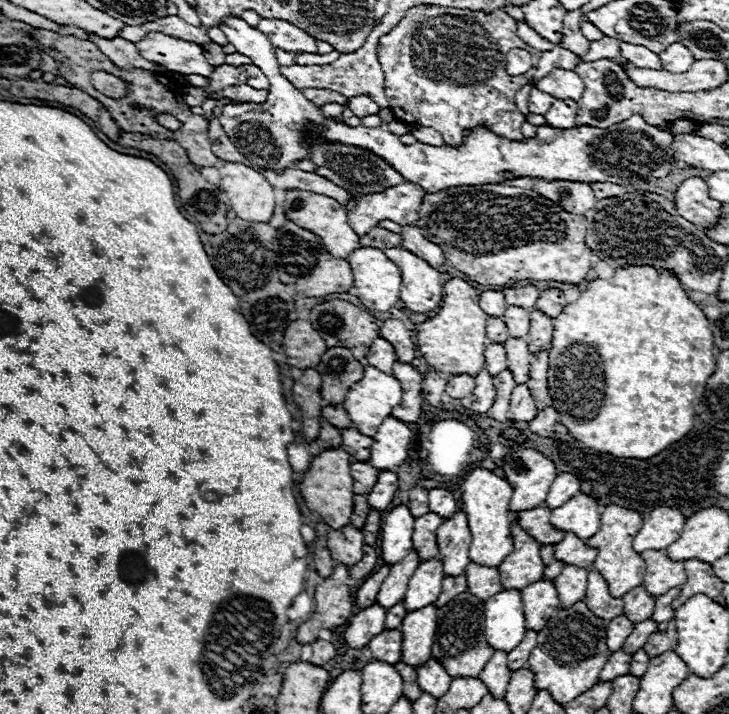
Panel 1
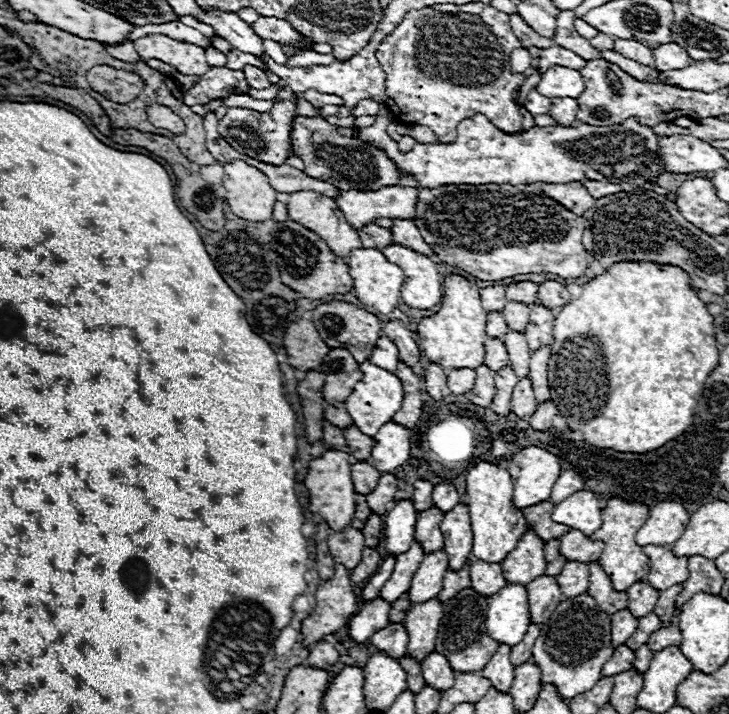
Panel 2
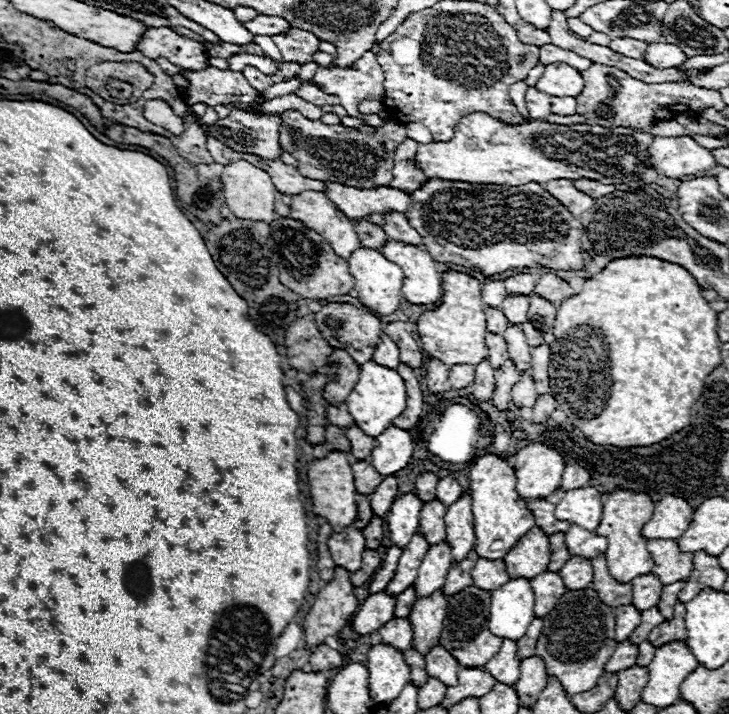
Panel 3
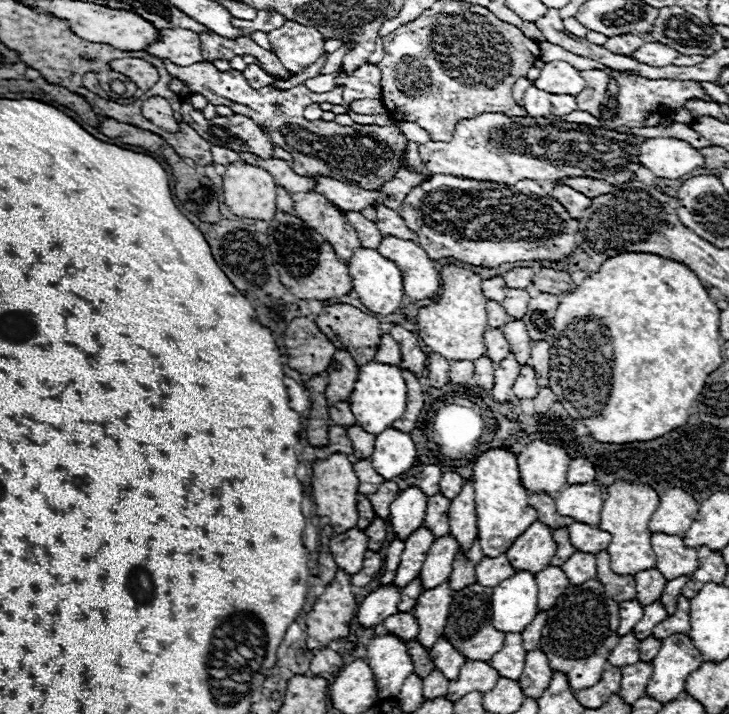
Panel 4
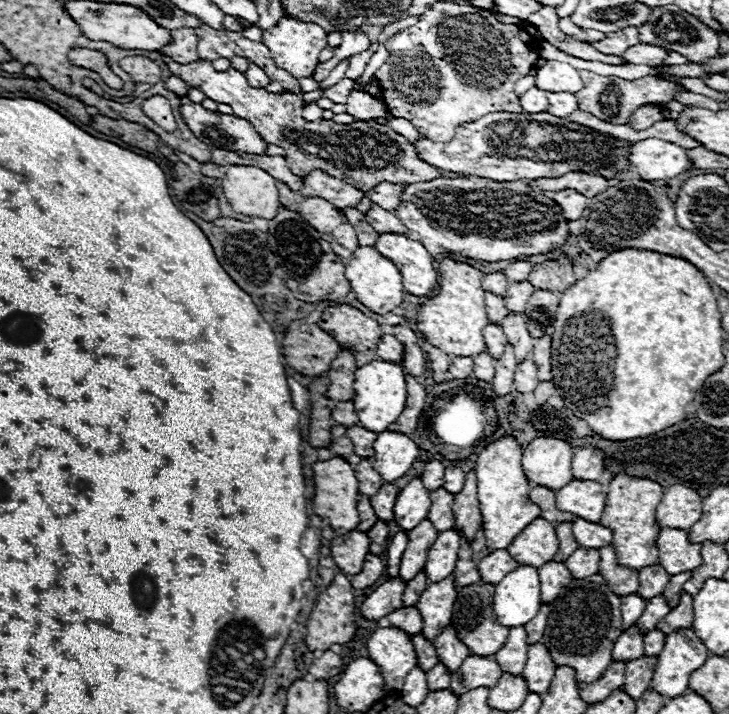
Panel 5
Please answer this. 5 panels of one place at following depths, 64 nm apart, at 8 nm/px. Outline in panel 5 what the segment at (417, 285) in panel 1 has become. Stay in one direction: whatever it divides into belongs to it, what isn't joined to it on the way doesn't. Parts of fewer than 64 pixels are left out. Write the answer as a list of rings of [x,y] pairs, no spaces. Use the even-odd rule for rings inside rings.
[[[380,234],[374,248],[388,260],[394,260],[404,278],[404,288],[414,296],[426,296],[438,284],[438,274],[432,266],[428,250],[406,234]]]

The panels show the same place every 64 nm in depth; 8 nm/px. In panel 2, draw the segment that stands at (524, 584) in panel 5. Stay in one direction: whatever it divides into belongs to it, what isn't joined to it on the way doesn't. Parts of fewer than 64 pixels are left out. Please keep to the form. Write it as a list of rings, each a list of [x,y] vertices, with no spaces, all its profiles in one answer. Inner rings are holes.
[[[508,584],[488,598],[486,630],[500,644],[518,644],[530,626],[528,592],[520,584]]]

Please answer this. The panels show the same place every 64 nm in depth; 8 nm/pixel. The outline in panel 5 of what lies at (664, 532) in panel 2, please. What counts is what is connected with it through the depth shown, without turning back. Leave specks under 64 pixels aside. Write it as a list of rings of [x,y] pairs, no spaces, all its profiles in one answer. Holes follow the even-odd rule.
[[[674,484],[666,488],[656,518],[662,526],[688,530],[702,518],[702,496],[684,484]]]

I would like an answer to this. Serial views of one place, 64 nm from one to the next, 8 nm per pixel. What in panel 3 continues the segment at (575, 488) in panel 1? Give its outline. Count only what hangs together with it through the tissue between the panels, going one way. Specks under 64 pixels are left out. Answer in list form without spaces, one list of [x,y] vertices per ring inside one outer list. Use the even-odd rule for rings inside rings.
[[[580,464],[576,466],[566,466],[564,476],[562,476],[562,490],[572,490],[572,488],[582,488],[590,484],[590,474],[586,468],[582,468]]]

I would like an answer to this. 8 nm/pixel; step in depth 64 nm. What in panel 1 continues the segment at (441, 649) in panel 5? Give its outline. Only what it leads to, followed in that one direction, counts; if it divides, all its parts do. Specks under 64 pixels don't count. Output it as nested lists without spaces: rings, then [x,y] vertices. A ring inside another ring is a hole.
[[[428,660],[424,666],[418,668],[418,684],[424,692],[430,692],[432,696],[440,698],[446,694],[446,690],[452,684],[452,676],[438,664],[438,660]]]

